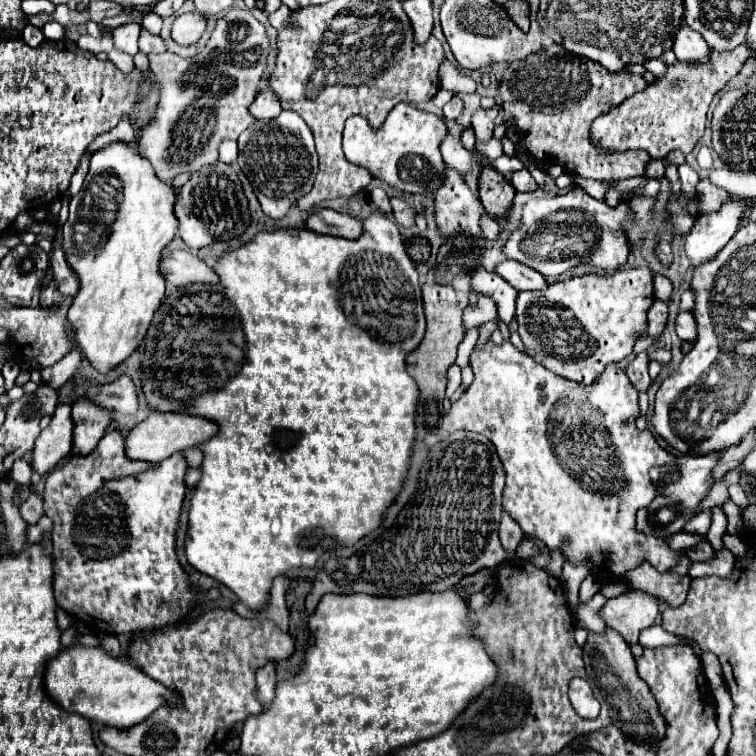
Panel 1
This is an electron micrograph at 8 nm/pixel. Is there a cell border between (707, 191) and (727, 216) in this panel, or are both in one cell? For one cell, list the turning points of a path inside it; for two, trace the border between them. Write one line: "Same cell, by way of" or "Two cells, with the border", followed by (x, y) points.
Two cells, with the border (697, 215), (710, 214), (715, 212), (715, 210), (720, 210), (721, 206), (724, 206), (725, 202), (728, 202), (731, 198), (734, 198), (735, 196)

